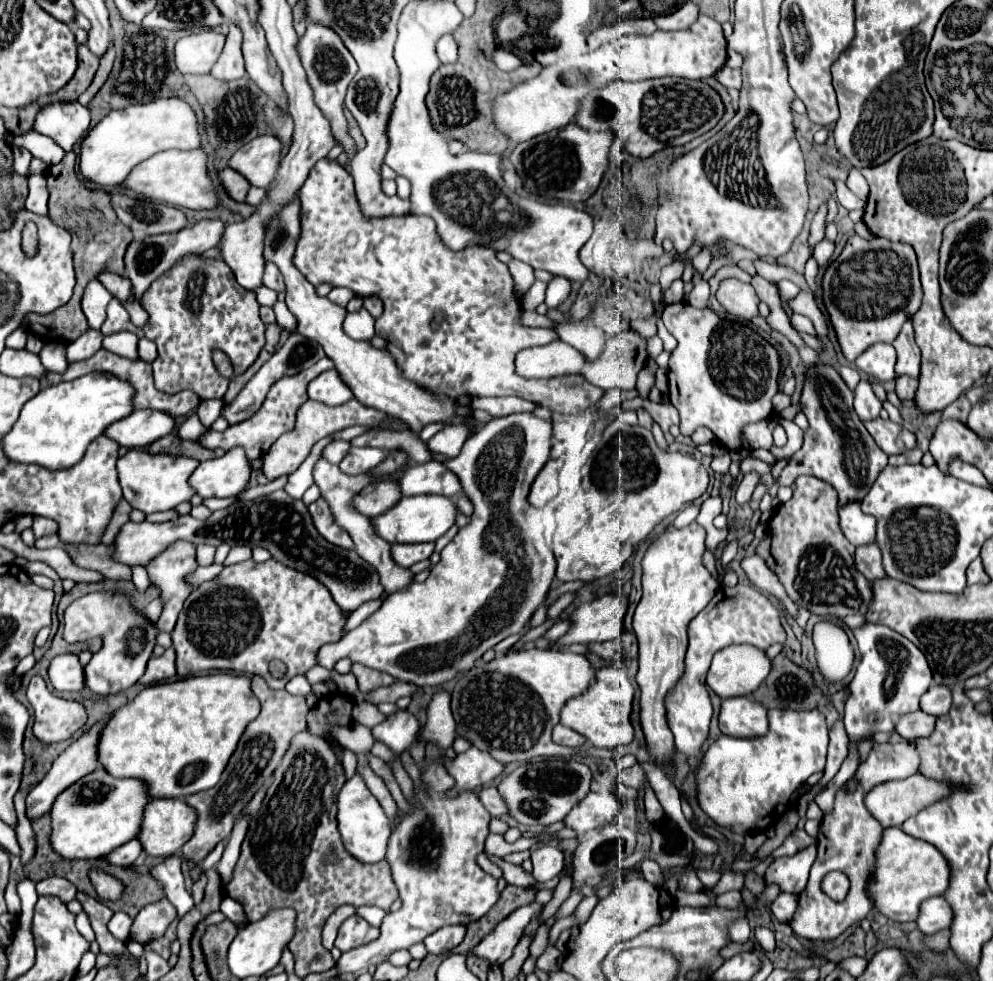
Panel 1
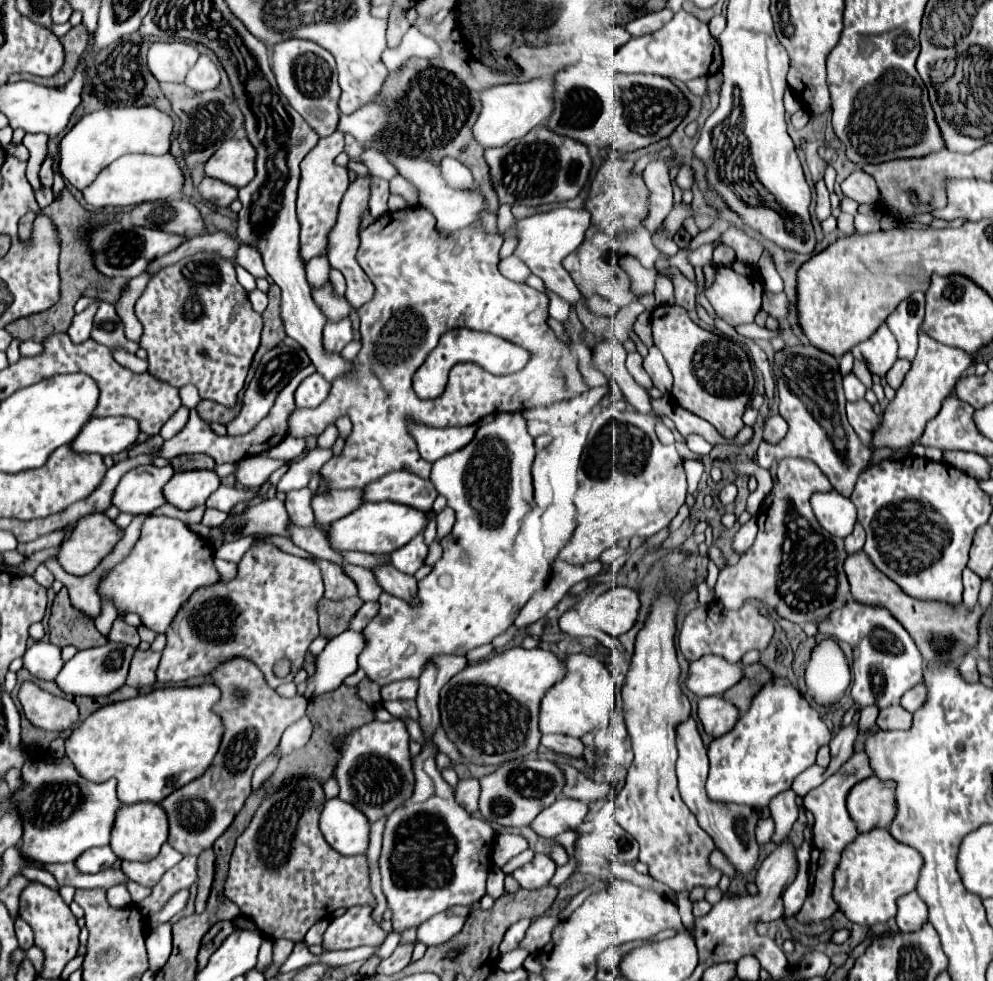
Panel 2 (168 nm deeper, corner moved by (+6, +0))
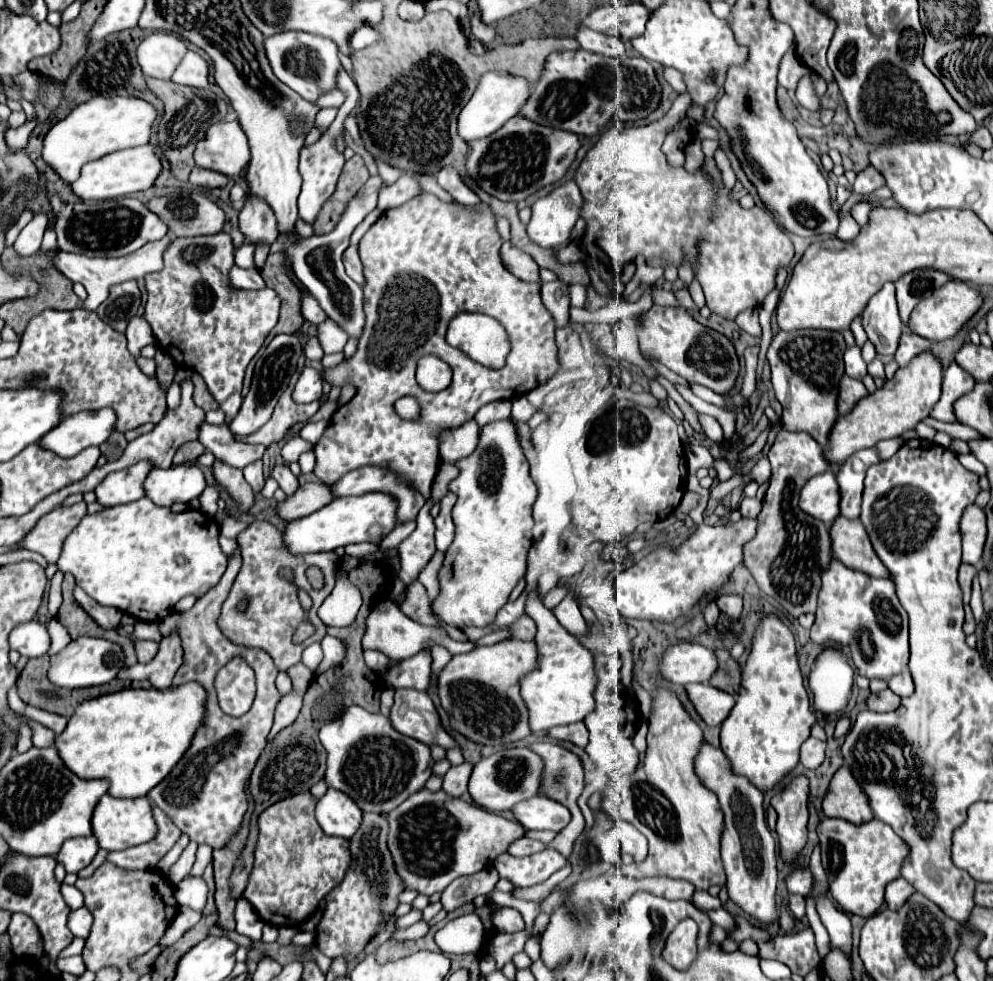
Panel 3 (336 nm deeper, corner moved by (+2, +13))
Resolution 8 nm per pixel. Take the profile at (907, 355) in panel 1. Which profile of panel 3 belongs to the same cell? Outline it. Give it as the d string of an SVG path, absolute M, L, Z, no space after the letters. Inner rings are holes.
M915 269L909 271L905 275L901 275L901 279L897 279L897 303L899 303L899 313L901 313L901 321L907 323L909 321L909 313L913 311L913 307L931 295L931 291L935 289L935 283L947 283L953 277L937 271L937 269Z

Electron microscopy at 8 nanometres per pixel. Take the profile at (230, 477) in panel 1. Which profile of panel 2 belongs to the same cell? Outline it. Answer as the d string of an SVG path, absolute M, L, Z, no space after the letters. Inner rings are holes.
M187 470L177 472L165 486L165 498L169 504L189 510L205 504L205 500L221 486L221 478L215 470Z

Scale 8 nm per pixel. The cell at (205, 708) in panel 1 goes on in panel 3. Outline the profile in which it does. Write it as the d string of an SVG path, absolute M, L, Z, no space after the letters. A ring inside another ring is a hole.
M185 683L181 687L169 687L167 691L157 689L123 689L117 693L107 693L97 699L83 701L63 733L55 737L55 749L65 763L81 779L107 779L111 797L145 797L181 759L193 739L193 731L201 725L203 703L207 695L197 683Z

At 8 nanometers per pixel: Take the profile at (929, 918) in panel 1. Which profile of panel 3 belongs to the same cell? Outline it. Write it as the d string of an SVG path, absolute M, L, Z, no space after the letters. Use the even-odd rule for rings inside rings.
M895 879L885 887L885 903L889 909L897 909L901 907L901 903L905 903L905 899L909 899L909 895L913 893L913 885L907 883L905 879Z

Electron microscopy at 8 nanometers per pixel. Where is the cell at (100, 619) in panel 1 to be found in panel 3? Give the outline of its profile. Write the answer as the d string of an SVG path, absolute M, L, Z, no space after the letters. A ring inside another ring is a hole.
M81 637L71 641L61 653L51 657L51 667L47 677L55 687L63 687L63 689L97 687L97 685L105 685L113 681L121 667L123 667L123 651L117 643L105 641L105 639Z

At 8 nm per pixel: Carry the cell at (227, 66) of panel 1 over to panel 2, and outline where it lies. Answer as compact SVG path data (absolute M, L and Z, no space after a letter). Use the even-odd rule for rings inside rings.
M207 54L207 56L199 56L197 64L189 70L185 84L197 92L205 92L205 90L213 90L219 86L221 82L221 66L215 54Z

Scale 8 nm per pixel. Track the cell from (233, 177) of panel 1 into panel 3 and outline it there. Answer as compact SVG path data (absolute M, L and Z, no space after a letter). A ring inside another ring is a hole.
M193 167L191 175L189 175L189 183L193 187L223 187L229 181L227 175L221 175L217 171L211 169L201 169L201 167Z

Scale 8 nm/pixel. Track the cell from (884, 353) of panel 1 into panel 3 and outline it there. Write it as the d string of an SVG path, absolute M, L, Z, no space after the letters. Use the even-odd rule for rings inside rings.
M885 283L867 303L863 327L879 355L893 355L901 337L901 319L895 301L895 285Z

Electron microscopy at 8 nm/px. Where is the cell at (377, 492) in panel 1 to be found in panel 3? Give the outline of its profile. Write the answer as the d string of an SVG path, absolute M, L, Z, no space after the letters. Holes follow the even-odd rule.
M303 483L293 495L277 503L277 517L283 521L293 521L321 509L325 503L331 501L333 497L329 495L329 487L325 483Z

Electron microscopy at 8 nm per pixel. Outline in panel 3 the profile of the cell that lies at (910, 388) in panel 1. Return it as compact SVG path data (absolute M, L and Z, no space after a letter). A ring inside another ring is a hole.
M903 331L901 341L899 341L899 349L895 353L895 359L899 363L899 367L905 367L913 357L925 353L931 349L931 341L929 339L921 339L919 335L913 335L909 331Z

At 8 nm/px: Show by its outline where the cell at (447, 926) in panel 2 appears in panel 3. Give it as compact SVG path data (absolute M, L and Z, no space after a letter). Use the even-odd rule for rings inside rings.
M485 869L467 877L459 877L455 879L441 895L441 903L447 911L455 911L457 907L471 903L471 899L475 899L477 895L489 895L495 885L499 881L497 869Z

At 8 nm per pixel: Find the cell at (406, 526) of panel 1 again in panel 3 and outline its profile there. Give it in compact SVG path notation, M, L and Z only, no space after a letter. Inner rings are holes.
M365 493L359 497L333 499L329 505L321 507L319 511L307 515L307 517L289 521L283 531L283 547L291 555L305 555L305 553L333 551L333 549L349 545L349 543L371 541L369 529L373 525L379 525L383 535L393 531L395 509L397 509L397 503L393 503L393 499L389 499L387 493Z

